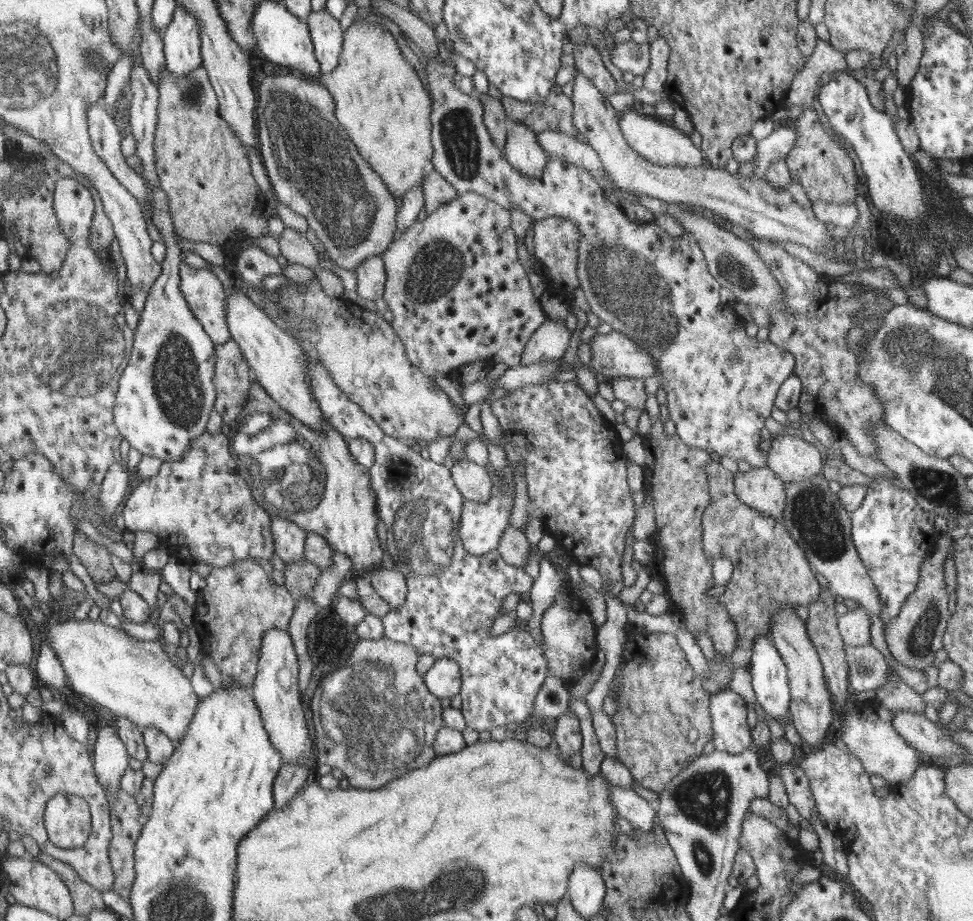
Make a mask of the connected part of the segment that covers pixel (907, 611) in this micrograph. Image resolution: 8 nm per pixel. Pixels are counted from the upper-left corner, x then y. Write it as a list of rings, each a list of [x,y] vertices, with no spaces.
[[[940,537],[933,545],[933,551],[921,568],[919,585],[903,602],[900,612],[885,624],[885,641],[894,660],[902,666],[924,670],[935,662],[935,654],[943,648],[943,634],[947,629],[952,609],[952,597],[946,593],[944,583],[944,561],[950,547],[950,537]]]

